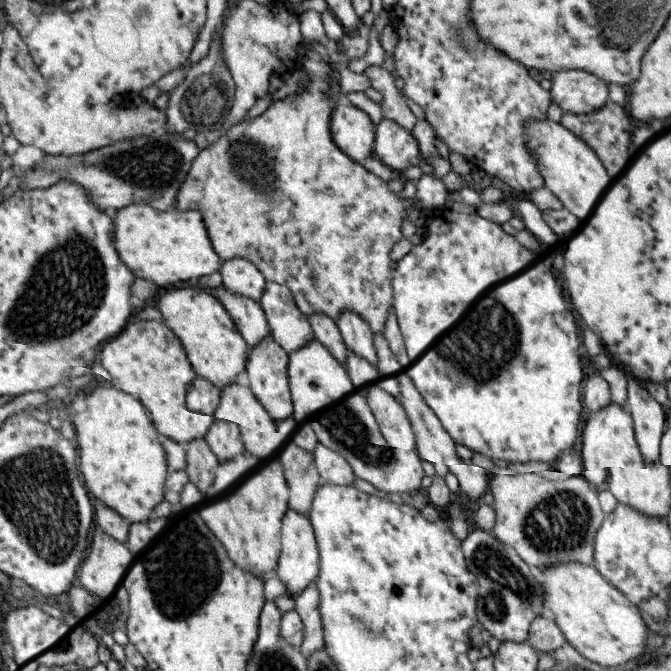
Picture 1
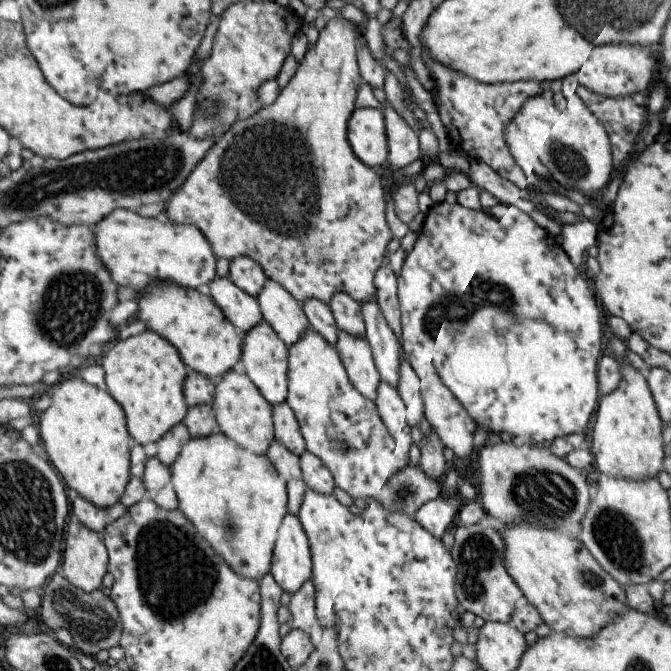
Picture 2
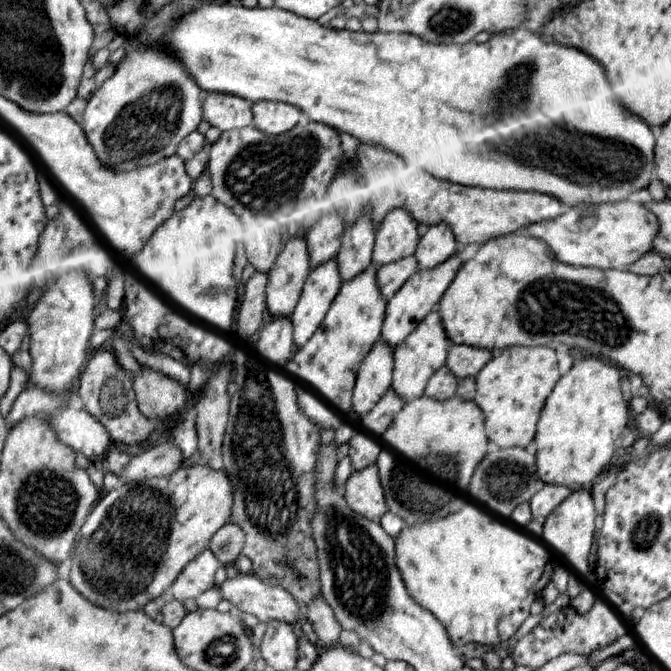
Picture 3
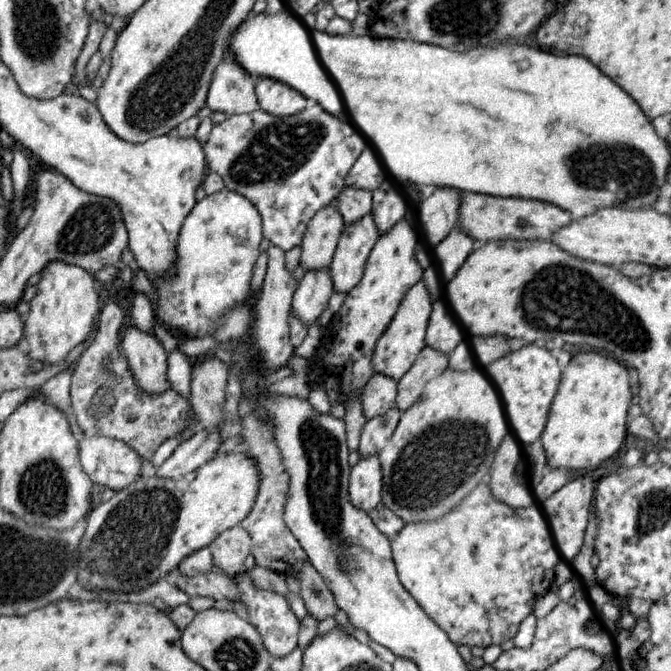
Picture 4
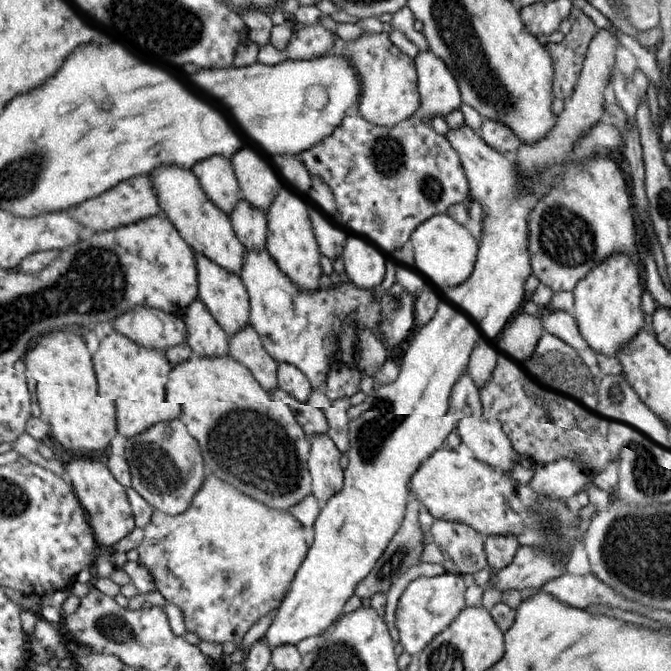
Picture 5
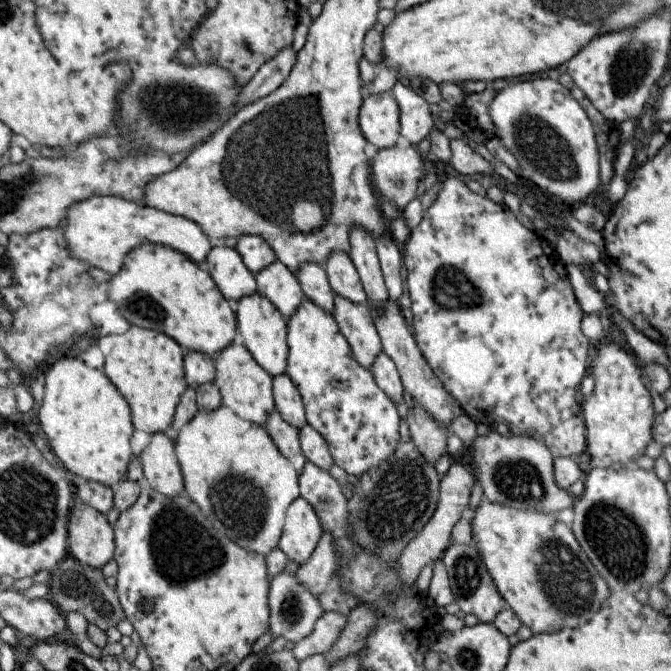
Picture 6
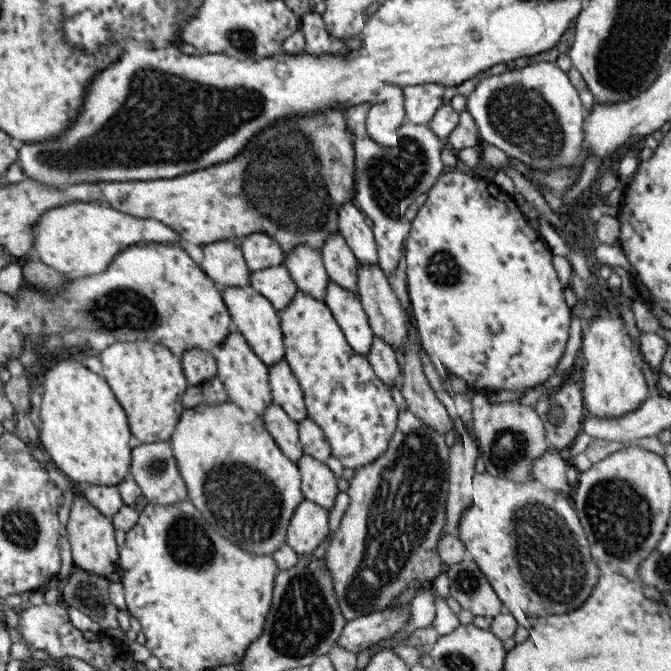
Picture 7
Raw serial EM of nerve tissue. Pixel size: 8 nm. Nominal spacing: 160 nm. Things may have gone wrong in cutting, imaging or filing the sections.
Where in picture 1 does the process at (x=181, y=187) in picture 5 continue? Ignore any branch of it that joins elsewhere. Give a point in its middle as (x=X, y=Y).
(x=266, y=378)

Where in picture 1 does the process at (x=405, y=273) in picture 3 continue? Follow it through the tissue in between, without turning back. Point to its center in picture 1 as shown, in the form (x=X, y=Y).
(x=291, y=329)

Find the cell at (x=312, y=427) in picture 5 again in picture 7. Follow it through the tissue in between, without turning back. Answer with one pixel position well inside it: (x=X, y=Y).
(x=318, y=484)

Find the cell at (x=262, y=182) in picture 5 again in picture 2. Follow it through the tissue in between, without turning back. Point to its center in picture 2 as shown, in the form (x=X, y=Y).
(x=247, y=275)

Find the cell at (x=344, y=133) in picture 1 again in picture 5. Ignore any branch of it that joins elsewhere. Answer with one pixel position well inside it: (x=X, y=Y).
(x=388, y=92)

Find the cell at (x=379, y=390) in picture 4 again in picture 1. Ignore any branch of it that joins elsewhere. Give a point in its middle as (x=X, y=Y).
(x=333, y=470)

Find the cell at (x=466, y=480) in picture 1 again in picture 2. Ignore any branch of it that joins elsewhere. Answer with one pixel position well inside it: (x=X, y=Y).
(x=447, y=417)

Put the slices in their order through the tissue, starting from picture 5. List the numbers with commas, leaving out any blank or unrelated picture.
5, 4, 3, 7, 6, 2, 1

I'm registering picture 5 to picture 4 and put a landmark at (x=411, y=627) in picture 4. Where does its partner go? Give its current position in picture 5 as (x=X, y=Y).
(x=281, y=627)

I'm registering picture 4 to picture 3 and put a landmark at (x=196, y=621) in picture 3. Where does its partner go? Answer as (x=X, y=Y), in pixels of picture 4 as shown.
(x=202, y=621)

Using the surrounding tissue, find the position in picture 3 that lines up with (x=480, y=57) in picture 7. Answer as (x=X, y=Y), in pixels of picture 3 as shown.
(x=185, y=74)

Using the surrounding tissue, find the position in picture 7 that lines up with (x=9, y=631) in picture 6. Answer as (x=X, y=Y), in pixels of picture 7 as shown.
(x=11, y=640)

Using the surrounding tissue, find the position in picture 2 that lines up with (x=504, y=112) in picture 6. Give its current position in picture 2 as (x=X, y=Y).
(x=499, y=123)

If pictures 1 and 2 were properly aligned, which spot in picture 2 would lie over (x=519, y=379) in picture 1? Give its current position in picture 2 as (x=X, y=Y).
(x=542, y=377)

